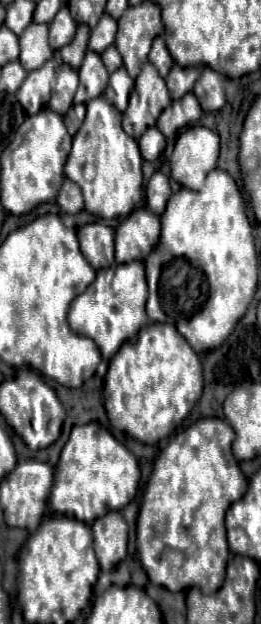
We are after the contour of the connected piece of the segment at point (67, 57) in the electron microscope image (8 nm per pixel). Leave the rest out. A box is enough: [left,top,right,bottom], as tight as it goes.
[59,24,89,68]

